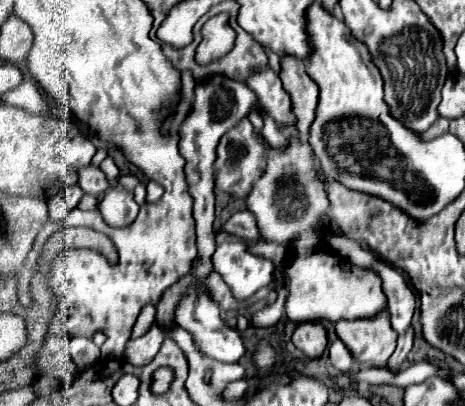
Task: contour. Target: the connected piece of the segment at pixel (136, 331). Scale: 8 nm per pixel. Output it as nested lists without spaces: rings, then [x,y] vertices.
[[[152,304],[142,308],[142,312],[140,312],[140,316],[138,316],[138,320],[136,320],[134,328],[132,328],[132,338],[140,338],[150,330],[150,326],[154,322],[154,314],[156,314],[156,308]]]

